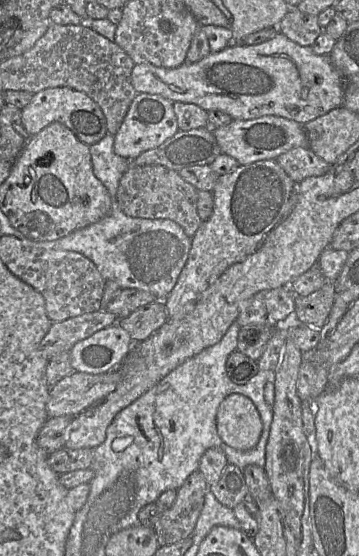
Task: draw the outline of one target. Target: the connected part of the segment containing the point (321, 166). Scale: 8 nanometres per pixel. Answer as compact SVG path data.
M309 147L293 148L275 160L295 183L307 177L324 175L330 168L330 165Z

